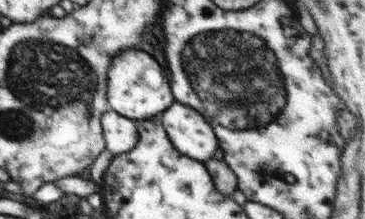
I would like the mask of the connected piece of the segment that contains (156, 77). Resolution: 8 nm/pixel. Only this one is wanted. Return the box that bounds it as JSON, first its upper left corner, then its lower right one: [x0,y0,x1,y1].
[106,49,173,120]

